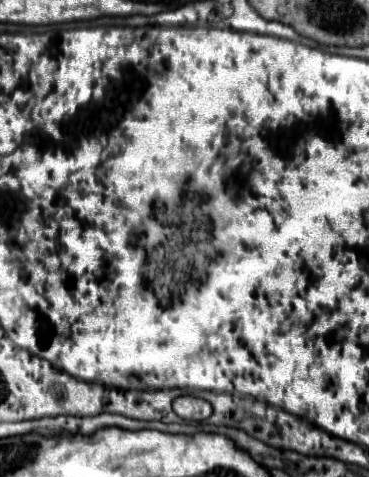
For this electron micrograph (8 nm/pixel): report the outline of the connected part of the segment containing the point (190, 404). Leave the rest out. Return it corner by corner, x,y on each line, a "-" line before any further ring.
190,395
174,399
172,409
180,419
186,419
186,421
206,421
212,415
212,407
208,401
190,397

